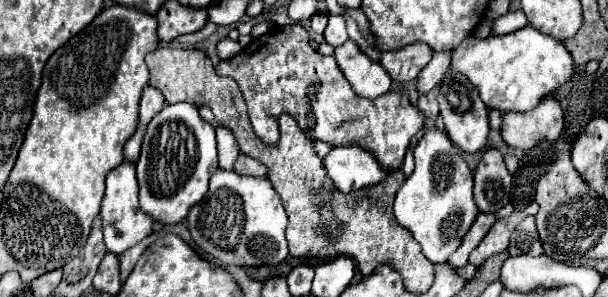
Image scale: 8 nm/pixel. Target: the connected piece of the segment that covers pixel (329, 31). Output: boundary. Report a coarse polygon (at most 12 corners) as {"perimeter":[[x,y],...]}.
{"perimeter":[[328,16],[324,38],[330,46],[348,40],[342,16]]}

